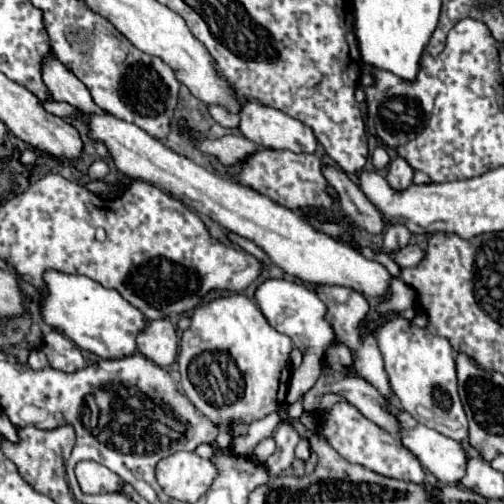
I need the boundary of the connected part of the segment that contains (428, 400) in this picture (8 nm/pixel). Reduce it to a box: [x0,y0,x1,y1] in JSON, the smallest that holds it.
[376,317,468,441]

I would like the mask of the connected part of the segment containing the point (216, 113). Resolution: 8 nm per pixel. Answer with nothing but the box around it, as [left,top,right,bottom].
[210,105,240,129]

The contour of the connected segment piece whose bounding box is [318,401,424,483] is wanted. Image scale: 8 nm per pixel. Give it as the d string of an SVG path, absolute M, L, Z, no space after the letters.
M340 401L336 403L328 413L318 415L320 421L320 433L330 441L330 445L350 463L358 463L366 469L372 469L380 475L402 479L410 483L422 483L424 481L424 467L420 461L400 443L398 437L386 433L378 425L374 425L370 419L366 419L354 405Z

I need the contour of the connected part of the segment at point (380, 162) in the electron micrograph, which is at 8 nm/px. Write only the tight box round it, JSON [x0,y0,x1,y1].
[371,145,390,170]

